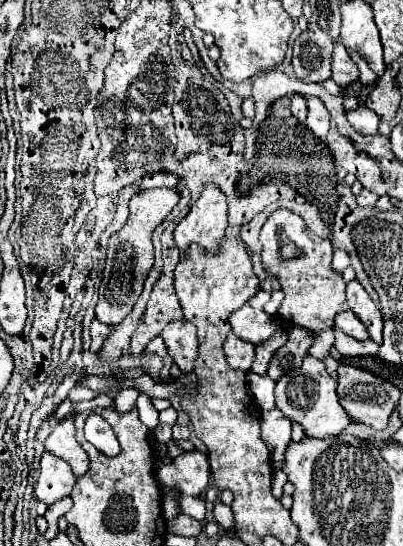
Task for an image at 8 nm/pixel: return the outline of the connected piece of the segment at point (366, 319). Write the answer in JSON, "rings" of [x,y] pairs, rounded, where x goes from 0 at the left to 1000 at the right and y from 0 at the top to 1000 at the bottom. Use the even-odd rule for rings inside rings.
{"rings":[[[873,513],[859,524],[859,549],[868,568],[898,586],[898,593],[908,597],[918,619],[943,630],[948,626],[948,579],[943,568],[933,564],[928,549],[913,542],[913,535],[893,524],[888,513]]]}

